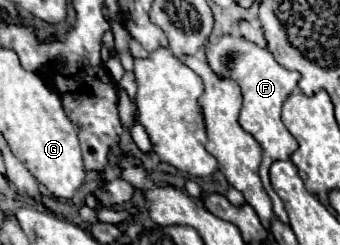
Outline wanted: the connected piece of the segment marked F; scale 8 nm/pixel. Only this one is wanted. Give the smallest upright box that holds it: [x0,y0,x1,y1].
[204,34,300,224]

